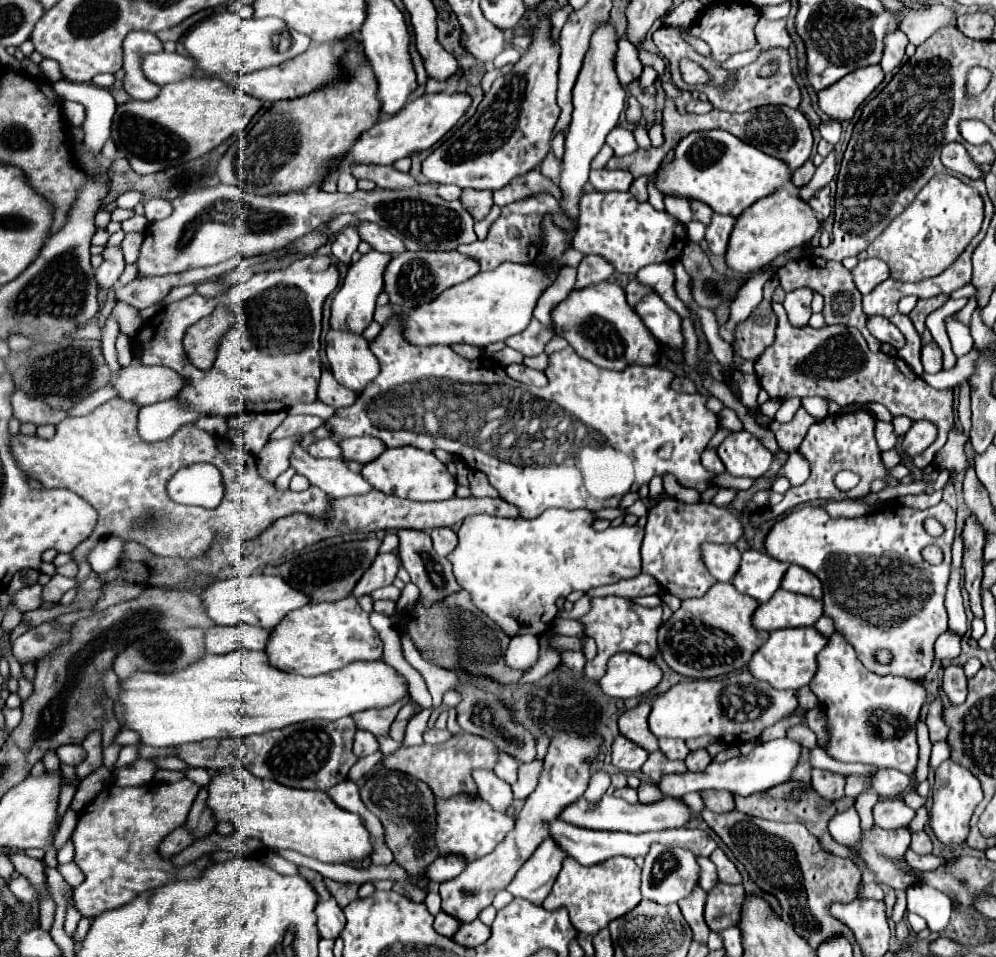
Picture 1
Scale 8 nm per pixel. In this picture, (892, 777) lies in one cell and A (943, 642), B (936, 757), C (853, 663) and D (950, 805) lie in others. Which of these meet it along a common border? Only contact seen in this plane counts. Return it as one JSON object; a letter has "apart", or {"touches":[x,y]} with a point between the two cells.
{"A":"apart","B":"apart","C":{"touches":[896,769]},"D":"apart"}

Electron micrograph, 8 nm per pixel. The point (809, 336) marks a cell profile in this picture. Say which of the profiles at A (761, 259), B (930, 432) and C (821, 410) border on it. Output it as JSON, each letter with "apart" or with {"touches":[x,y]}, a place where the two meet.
{"A":"apart","B":{"touches":[935,437]},"C":{"touches":[814,395]}}

